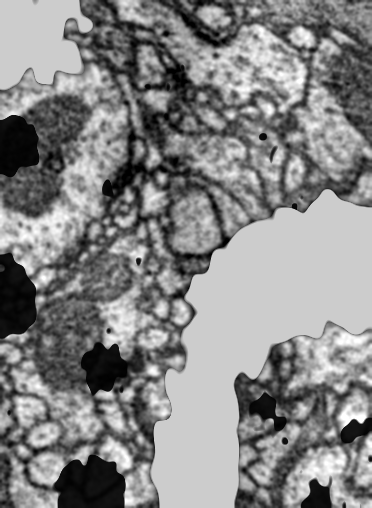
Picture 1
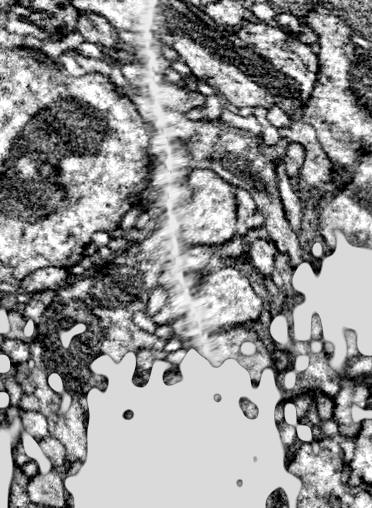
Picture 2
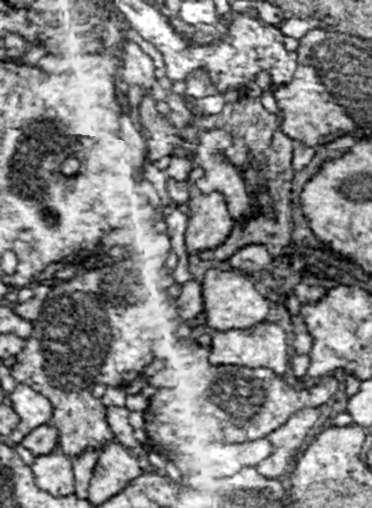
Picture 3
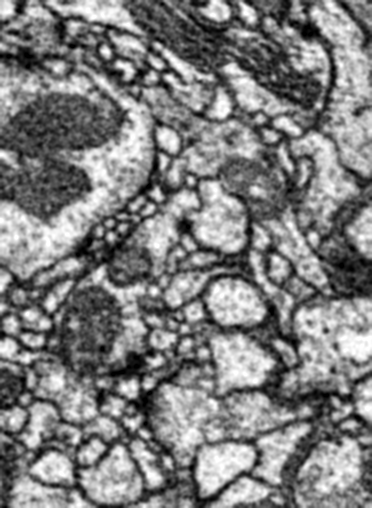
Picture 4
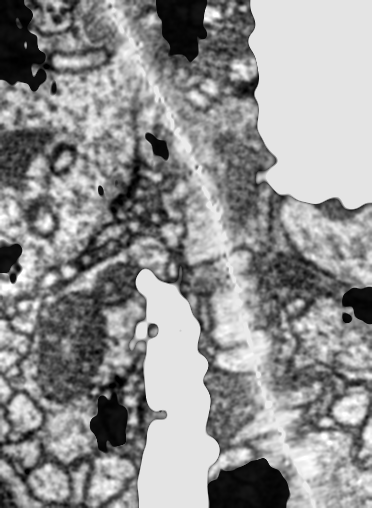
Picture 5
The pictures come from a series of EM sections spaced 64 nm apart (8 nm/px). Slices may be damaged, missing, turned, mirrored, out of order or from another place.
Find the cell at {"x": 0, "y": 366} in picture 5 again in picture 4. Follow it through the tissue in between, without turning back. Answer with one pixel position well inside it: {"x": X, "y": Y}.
{"x": 31, "y": 342}

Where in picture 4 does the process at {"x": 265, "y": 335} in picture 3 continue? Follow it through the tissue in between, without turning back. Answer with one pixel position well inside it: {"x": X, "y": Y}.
{"x": 241, "y": 364}

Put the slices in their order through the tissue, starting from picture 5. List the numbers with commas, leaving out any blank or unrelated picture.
5, 3, 1, 2, 4

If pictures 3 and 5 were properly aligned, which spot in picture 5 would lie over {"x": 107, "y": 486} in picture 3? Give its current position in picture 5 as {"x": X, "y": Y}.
{"x": 103, "y": 493}

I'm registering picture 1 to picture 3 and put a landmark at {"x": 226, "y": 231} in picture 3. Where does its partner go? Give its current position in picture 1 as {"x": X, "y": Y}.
{"x": 215, "y": 236}

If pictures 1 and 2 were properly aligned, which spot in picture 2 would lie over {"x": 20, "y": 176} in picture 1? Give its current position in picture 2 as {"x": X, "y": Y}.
{"x": 17, "y": 182}

